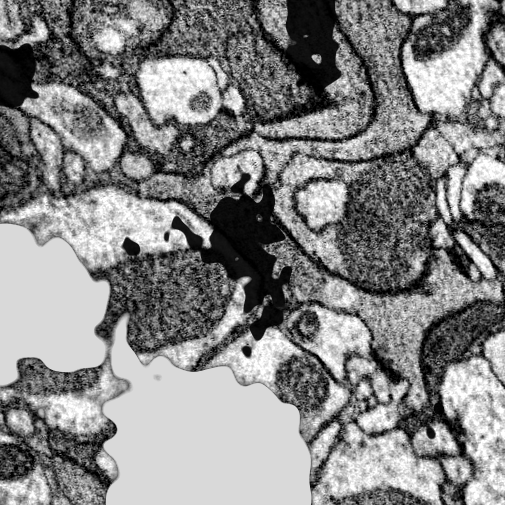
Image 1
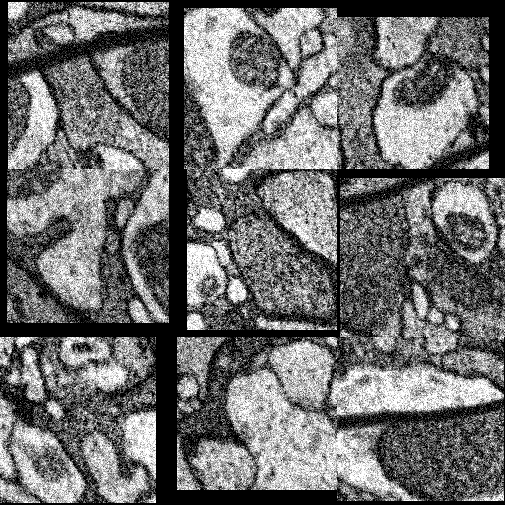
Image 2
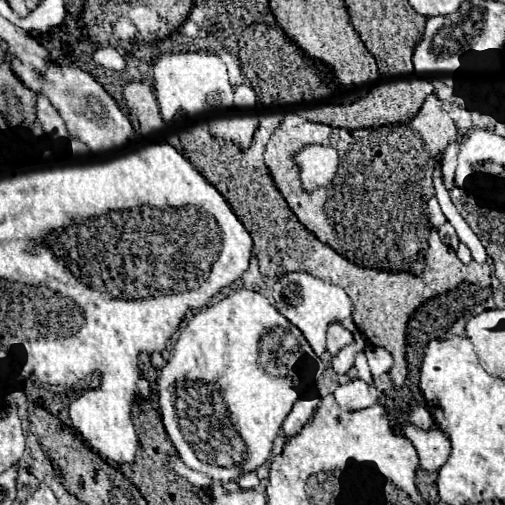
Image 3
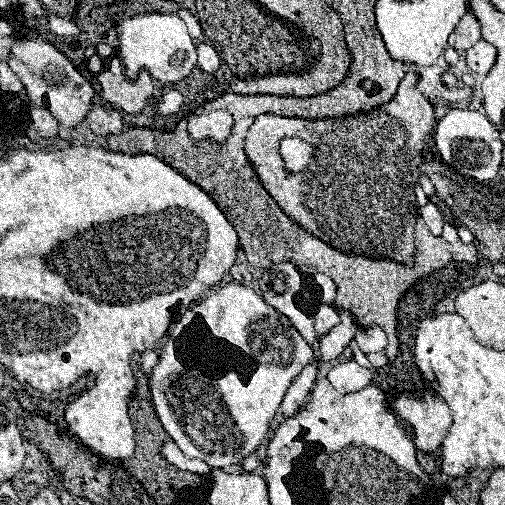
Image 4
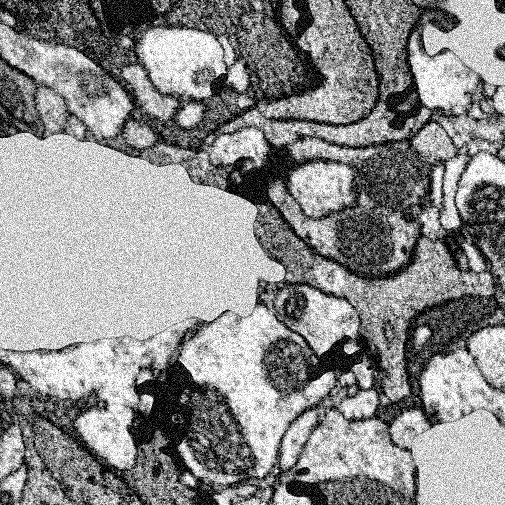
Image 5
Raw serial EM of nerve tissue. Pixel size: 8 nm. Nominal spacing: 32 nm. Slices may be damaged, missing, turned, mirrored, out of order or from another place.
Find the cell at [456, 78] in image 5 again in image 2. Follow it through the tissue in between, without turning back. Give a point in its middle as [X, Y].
[422, 109]

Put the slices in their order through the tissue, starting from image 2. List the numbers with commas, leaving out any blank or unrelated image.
2, 4, 3, 1, 5

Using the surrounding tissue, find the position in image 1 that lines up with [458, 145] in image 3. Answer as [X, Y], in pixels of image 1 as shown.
[462, 169]

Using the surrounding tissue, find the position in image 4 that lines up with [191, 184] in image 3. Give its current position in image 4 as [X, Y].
[171, 187]

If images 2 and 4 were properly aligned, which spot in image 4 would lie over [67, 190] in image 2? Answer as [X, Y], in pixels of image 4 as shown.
[88, 342]

